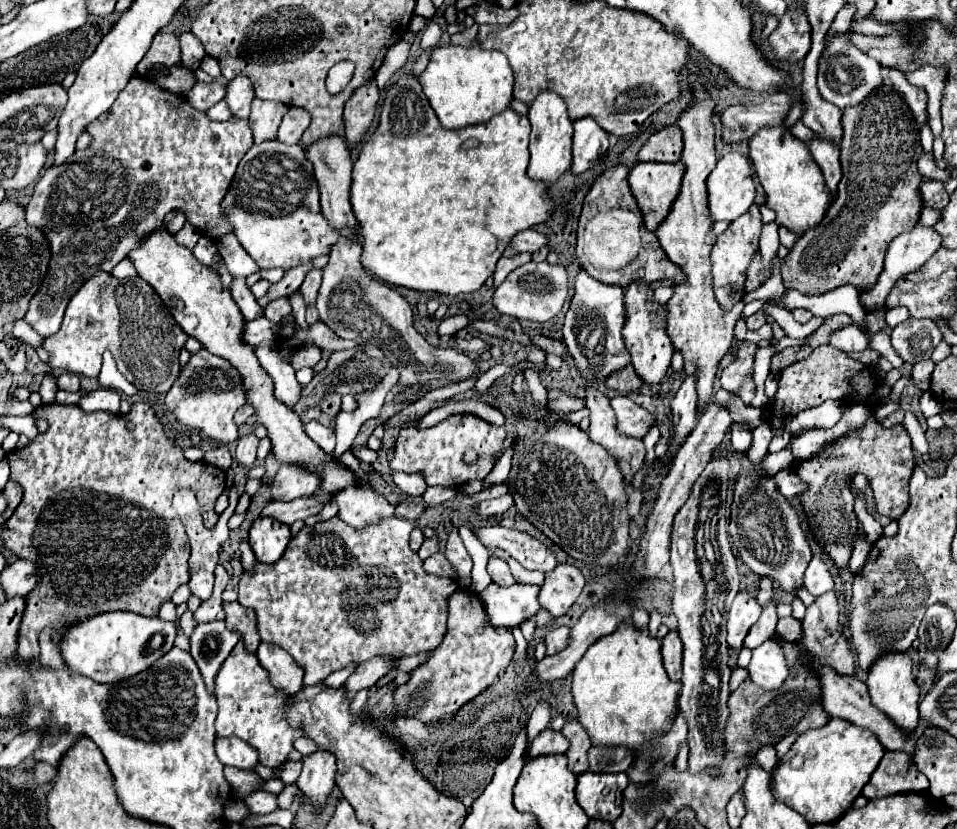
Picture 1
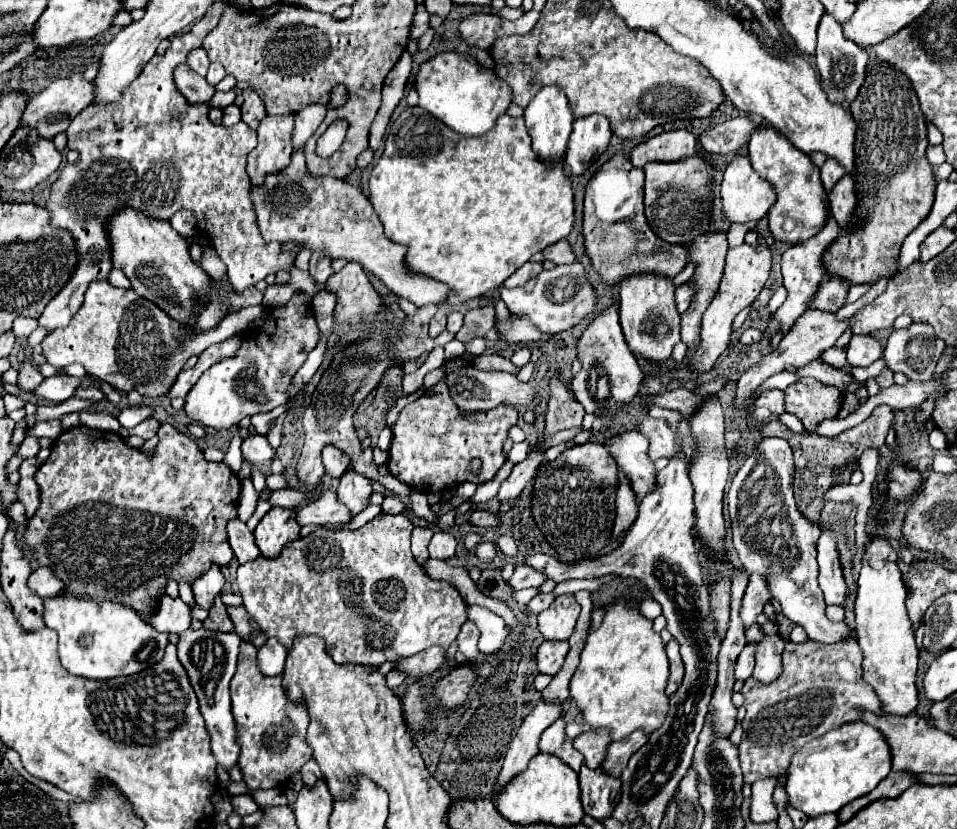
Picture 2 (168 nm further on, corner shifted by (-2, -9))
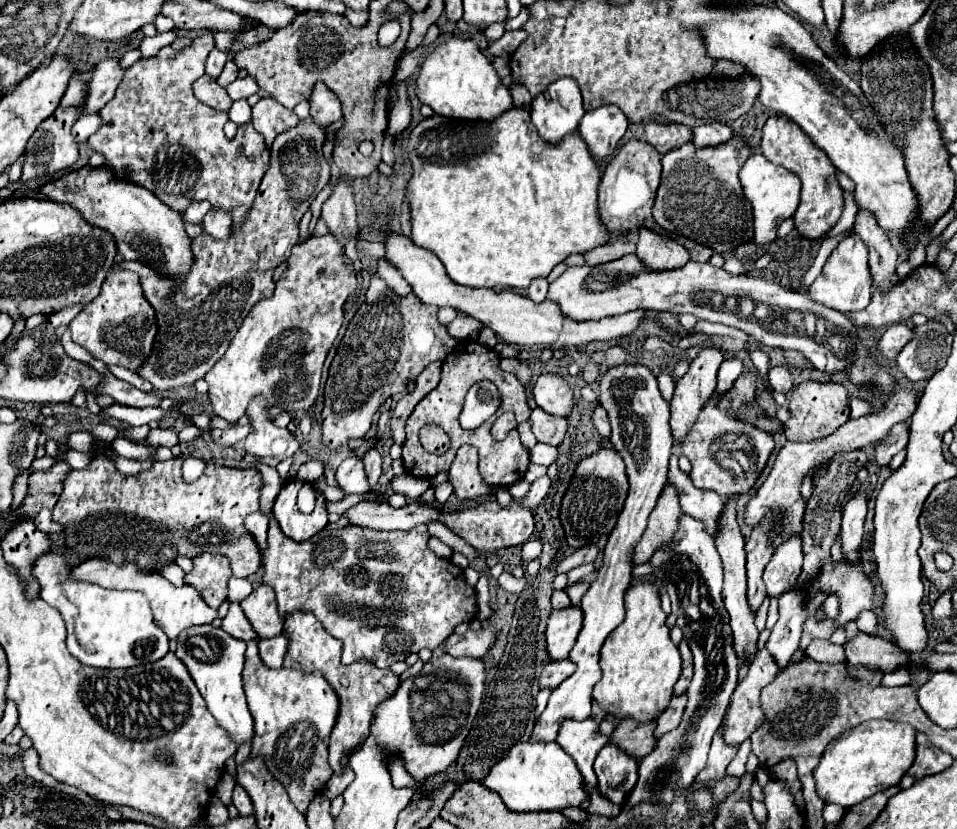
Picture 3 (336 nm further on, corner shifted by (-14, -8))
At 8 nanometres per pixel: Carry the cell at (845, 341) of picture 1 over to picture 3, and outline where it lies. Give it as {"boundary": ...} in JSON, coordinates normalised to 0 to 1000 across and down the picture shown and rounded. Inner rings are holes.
{"boundary":[[[947,390],[930,392],[930,394],[926,397],[926,402],[922,404],[922,409],[920,409],[920,414],[917,414],[917,421],[920,421],[920,426],[930,435],[930,433],[934,433],[934,431],[940,426],[940,421],[943,421],[949,411],[953,411],[953,409],[955,409],[955,394],[951,394],[951,392],[947,392]]]}

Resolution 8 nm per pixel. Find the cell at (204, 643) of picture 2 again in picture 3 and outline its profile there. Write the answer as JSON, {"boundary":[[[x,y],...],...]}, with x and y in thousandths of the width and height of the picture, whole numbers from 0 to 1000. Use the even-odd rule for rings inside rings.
{"boundary":[[[209,754],[209,756],[196,756],[184,768],[184,793],[192,797],[192,802],[199,809],[199,817],[203,819],[209,838],[213,841],[219,860],[226,865],[230,877],[234,877],[242,889],[247,889],[247,896],[253,899],[257,891],[263,891],[265,887],[265,872],[263,862],[257,850],[255,831],[253,831],[253,807],[255,807],[255,773],[242,771],[236,761],[224,756],[224,754]]]}

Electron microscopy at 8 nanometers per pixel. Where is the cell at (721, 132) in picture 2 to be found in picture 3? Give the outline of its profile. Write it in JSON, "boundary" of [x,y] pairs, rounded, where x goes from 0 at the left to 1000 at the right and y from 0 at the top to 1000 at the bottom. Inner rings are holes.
{"boundary":[[[740,148],[723,156],[723,172],[727,177],[744,177],[765,168],[765,156],[757,148]]]}

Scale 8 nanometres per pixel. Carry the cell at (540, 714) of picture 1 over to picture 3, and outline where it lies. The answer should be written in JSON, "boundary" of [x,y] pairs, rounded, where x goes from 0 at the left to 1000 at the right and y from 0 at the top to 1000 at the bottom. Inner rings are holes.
{"boundary":[[[603,702],[600,706],[594,706],[590,708],[589,713],[592,714],[598,730],[606,730],[608,720],[612,717],[617,708],[613,702]]]}

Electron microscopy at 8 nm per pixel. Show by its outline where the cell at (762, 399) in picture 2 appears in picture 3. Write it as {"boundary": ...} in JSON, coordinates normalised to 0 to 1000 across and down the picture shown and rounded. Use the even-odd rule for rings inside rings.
{"boundary":[[[811,443],[811,445],[805,445],[805,464],[811,474],[825,474],[828,472],[828,464],[830,464],[830,455],[825,450],[823,443]]]}

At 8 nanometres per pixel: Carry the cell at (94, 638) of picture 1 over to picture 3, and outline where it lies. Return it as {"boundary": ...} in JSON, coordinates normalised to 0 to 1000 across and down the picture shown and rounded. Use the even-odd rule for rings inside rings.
{"boundary":[[[50,665],[36,679],[33,694],[42,703],[42,720],[65,739],[71,759],[71,785],[88,802],[123,807],[169,795],[176,788],[176,768],[161,754],[153,718],[142,713],[113,713],[104,706],[75,696],[71,669]]]}

